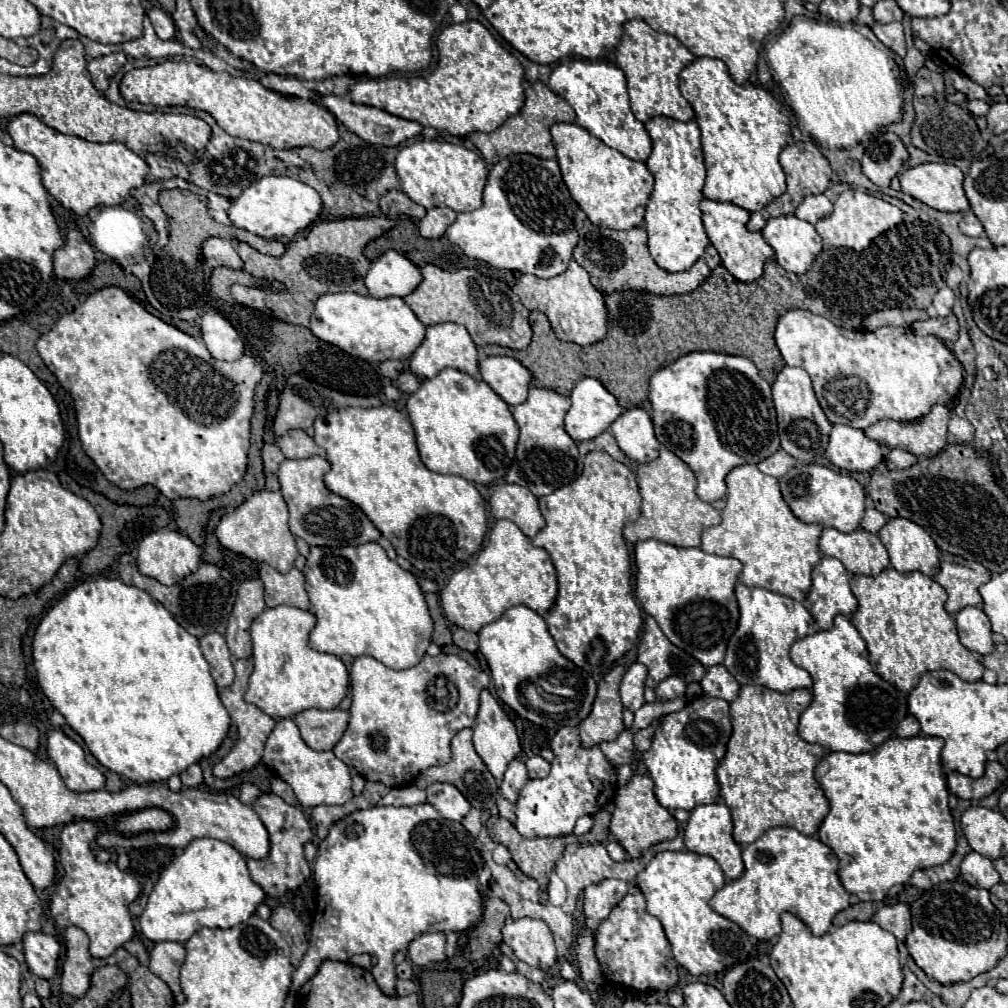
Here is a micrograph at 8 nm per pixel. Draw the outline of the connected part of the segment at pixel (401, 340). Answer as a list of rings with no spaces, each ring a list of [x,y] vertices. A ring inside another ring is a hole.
[[[356,292],[324,294],[318,298],[310,330],[316,338],[342,348],[344,352],[368,362],[384,362],[390,358],[410,358],[412,350],[424,340],[426,326],[398,296],[372,298]]]

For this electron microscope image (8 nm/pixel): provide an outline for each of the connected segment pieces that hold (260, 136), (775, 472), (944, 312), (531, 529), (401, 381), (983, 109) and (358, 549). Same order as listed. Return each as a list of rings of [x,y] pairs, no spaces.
[[[174,62],[134,68],[124,74],[120,94],[128,102],[142,102],[154,106],[190,106],[208,112],[218,126],[230,136],[268,144],[272,148],[300,148],[312,146],[326,150],[338,142],[336,118],[320,104],[304,98],[284,96],[276,90],[264,88],[256,80],[232,78],[228,72],[214,72],[194,62]]]
[[[780,448],[778,452],[774,452],[772,456],[768,456],[768,458],[762,460],[762,462],[758,464],[758,470],[780,480],[780,478],[782,478],[790,468],[794,468],[794,466],[796,466],[796,460],[794,460],[788,452],[784,452],[784,450]]]
[[[944,286],[934,296],[934,308],[936,308],[938,316],[948,316],[952,312],[952,306],[954,306],[954,292],[952,292],[952,288]]]
[[[502,482],[494,488],[488,502],[496,520],[512,520],[528,538],[544,526],[544,518],[538,510],[538,498],[524,486]]]
[[[402,372],[402,374],[396,378],[394,386],[396,386],[400,392],[412,394],[412,392],[418,390],[418,386],[420,386],[420,378],[416,378],[412,372]]]
[[[966,100],[966,108],[976,116],[986,116],[990,110],[990,104],[984,100]]]
[[[366,542],[360,546],[312,546],[304,568],[304,588],[310,596],[312,612],[316,616],[316,626],[310,632],[310,646],[318,652],[328,652],[334,656],[348,654],[372,656],[392,670],[404,670],[416,666],[426,654],[432,638],[432,618],[424,600],[424,594],[412,576],[412,572],[400,568],[376,542]]]

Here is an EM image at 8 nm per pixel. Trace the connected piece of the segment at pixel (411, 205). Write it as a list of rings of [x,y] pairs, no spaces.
[[[392,190],[392,192],[386,192],[382,198],[380,198],[380,208],[386,216],[390,214],[406,214],[414,220],[420,220],[424,218],[426,214],[426,208],[422,208],[420,204],[412,202],[404,192],[400,190]]]

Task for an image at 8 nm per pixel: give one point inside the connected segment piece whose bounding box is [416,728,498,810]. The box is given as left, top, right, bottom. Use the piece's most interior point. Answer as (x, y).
(467, 772)

